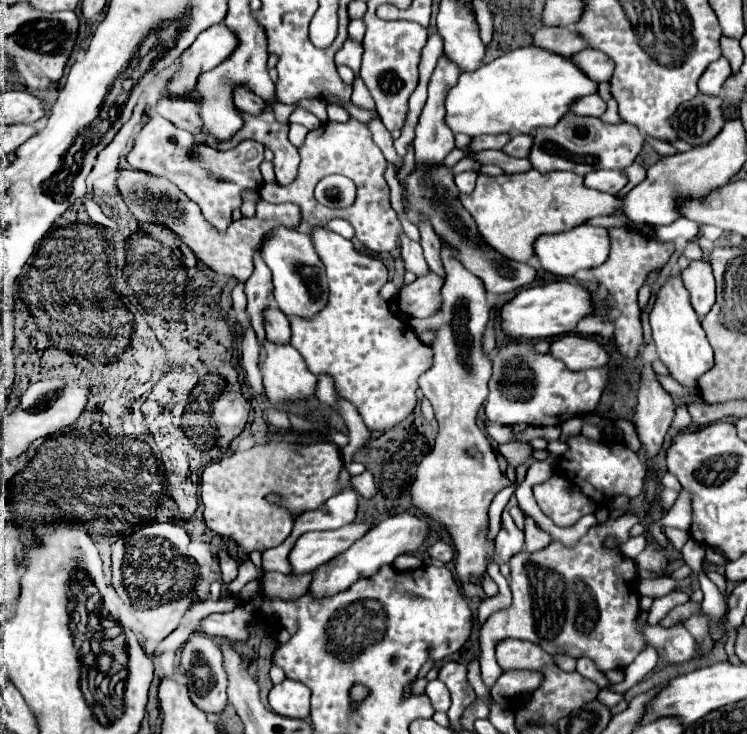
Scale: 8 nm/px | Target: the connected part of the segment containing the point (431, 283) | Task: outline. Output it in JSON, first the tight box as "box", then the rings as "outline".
{"box":[398,272,442,318],"outline":[[[428,272],[418,276],[414,282],[402,286],[398,292],[400,312],[414,318],[430,316],[430,312],[440,306],[440,284],[442,278],[434,272]]]}

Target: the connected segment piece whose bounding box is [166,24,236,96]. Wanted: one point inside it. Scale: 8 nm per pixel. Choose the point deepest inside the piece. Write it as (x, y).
(214, 45)

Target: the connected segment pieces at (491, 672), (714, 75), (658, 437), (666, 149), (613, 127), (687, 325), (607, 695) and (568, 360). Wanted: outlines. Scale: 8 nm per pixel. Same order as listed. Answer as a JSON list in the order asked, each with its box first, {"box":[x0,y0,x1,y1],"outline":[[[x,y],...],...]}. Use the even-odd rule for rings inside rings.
[{"box":[480,514,696,688],"outline":[[[622,514],[618,518],[608,518],[606,522],[594,524],[586,536],[582,536],[574,546],[564,546],[558,540],[552,540],[546,548],[536,552],[518,552],[510,558],[510,588],[512,588],[512,606],[506,610],[500,610],[492,614],[482,630],[480,630],[480,676],[486,688],[492,688],[496,678],[502,674],[498,662],[496,662],[496,644],[500,644],[506,638],[518,638],[518,640],[530,640],[538,646],[542,646],[548,654],[564,652],[572,658],[586,656],[594,660],[596,668],[600,672],[614,670],[614,668],[626,668],[646,646],[656,648],[658,658],[668,664],[682,664],[696,656],[696,642],[688,634],[684,626],[676,628],[660,628],[650,626],[648,622],[642,624],[642,632],[638,628],[638,616],[640,616],[640,598],[638,598],[638,568],[632,558],[624,556],[620,552],[620,546],[630,538],[632,526],[638,522],[638,516],[634,514]],[[606,538],[614,538],[618,542],[618,548],[608,548],[604,542]]]},{"box":[698,58,730,96],"outline":[[[720,58],[716,62],[712,62],[706,72],[700,76],[698,80],[698,90],[702,94],[708,94],[708,96],[718,96],[720,90],[722,90],[722,84],[724,80],[730,76],[730,64],[726,58]]]},{"box":[636,362,674,466],"outline":[[[644,362],[640,370],[640,388],[638,388],[638,406],[636,406],[636,432],[646,448],[648,466],[658,454],[664,436],[674,418],[672,396],[658,382],[658,374],[652,368],[652,362]]]},{"box":[647,137,673,156],"outline":[[[648,137],[647,142],[649,142],[656,152],[662,156],[673,155],[673,146],[663,140]]]},{"box":[528,112,642,176],"outline":[[[568,112],[556,126],[538,128],[534,134],[534,146],[528,154],[528,160],[534,170],[548,174],[552,170],[576,170],[576,174],[586,176],[588,172],[610,168],[622,170],[630,166],[642,150],[642,134],[630,124],[604,124],[600,118],[576,116]]]},{"box":[650,276,712,386],"outline":[[[668,276],[668,280],[656,292],[656,300],[650,312],[652,340],[658,350],[658,358],[670,368],[672,378],[684,386],[696,386],[696,378],[704,370],[712,368],[712,346],[706,340],[706,334],[698,322],[698,316],[690,304],[690,292],[686,290],[682,276]]]},{"box":[598,690,622,708],"outline":[[[600,690],[598,692],[598,700],[602,704],[606,704],[608,708],[612,708],[612,706],[616,706],[622,700],[622,694],[616,694],[616,692],[610,692],[610,690]]]},{"box":[550,334,608,370],"outline":[[[566,334],[560,336],[560,340],[554,340],[550,344],[550,352],[554,358],[562,360],[568,370],[588,370],[588,368],[600,368],[606,364],[608,354],[604,348],[592,340],[578,334]]]}]

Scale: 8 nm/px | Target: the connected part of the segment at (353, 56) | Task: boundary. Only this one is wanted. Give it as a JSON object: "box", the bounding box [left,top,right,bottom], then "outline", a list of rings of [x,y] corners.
{"box":[334,38,364,74],"outline":[[[348,38],[344,42],[344,46],[336,52],[334,62],[336,62],[336,66],[342,66],[342,64],[350,66],[358,74],[358,68],[360,68],[360,62],[362,62],[362,52],[364,52],[362,44],[354,38]]]}

